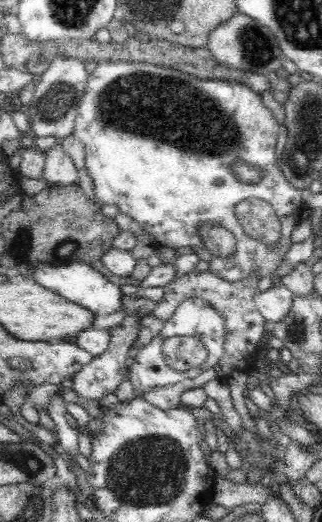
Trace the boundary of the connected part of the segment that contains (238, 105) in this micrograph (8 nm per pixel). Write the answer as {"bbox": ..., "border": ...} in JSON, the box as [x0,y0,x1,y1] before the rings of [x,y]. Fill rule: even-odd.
{"bbox":[72,61,304,282],"border":[[[104,61],[98,62],[95,71],[88,75],[84,94],[78,103],[78,114],[75,119],[72,134],[75,135],[83,144],[83,147],[85,147],[84,168],[87,171],[87,175],[91,177],[94,185],[96,195],[95,201],[101,204],[113,205],[117,207],[119,213],[123,213],[137,221],[143,233],[148,235],[153,248],[157,249],[161,246],[167,246],[176,250],[179,249],[179,247],[189,246],[192,249],[192,253],[195,253],[195,255],[199,257],[199,260],[208,263],[209,272],[227,282],[237,282],[239,280],[241,280],[241,282],[246,282],[253,278],[259,281],[259,279],[267,276],[270,276],[271,279],[278,282],[281,277],[286,276],[278,275],[278,267],[282,264],[289,248],[294,244],[291,241],[291,231],[293,231],[295,225],[299,223],[299,220],[297,220],[298,211],[304,205],[300,191],[288,182],[284,173],[281,173],[281,170],[276,166],[275,143],[277,143],[279,130],[279,122],[275,120],[273,112],[265,107],[265,104],[261,101],[260,95],[255,93],[249,86],[241,85],[239,82],[202,80],[201,78],[174,69],[165,68],[165,66],[156,66],[148,62]],[[236,161],[245,162],[249,168],[257,168],[259,172],[263,173],[261,179],[259,179],[257,183],[249,183],[248,181],[240,179],[230,168],[231,164],[234,164]],[[249,197],[263,199],[263,201],[269,203],[275,210],[282,227],[282,236],[277,248],[269,250],[269,248],[259,242],[259,240],[249,236],[249,234],[243,230],[243,226],[241,226],[241,223],[235,216],[235,206]],[[213,227],[225,228],[227,231],[233,233],[236,246],[235,254],[232,258],[219,258],[207,240],[201,235],[205,228],[211,229]]]}

